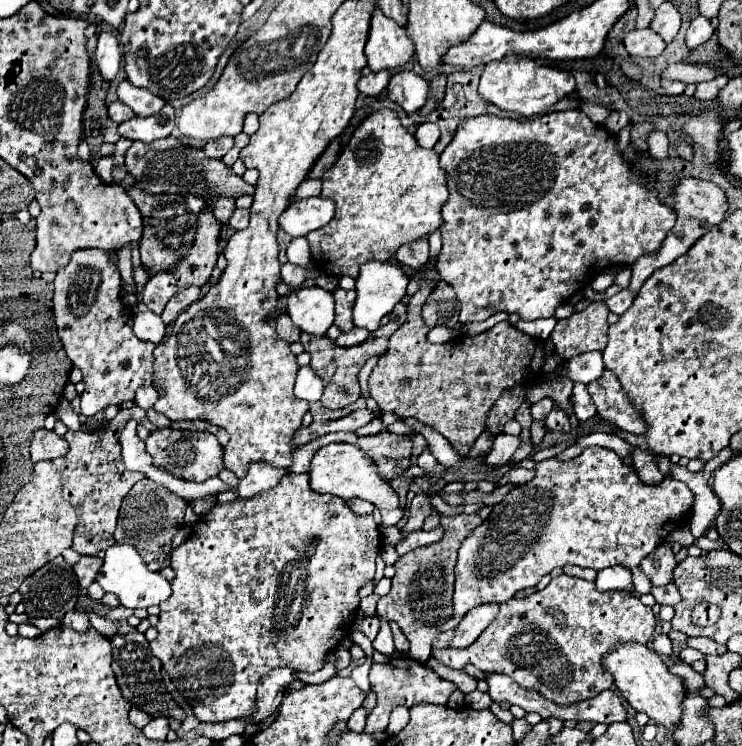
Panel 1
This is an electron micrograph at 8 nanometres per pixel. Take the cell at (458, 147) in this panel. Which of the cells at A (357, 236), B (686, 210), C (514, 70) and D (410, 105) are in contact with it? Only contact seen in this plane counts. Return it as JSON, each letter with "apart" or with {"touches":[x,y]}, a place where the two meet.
{"A":{"touches":[447,188]},"B":{"touches":[662,242]},"C":{"touches":[537,115]},"D":"apart"}

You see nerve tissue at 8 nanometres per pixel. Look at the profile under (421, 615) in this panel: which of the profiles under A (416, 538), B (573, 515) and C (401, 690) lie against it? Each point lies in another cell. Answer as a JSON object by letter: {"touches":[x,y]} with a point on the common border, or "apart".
{"A":{"touches":[425,545]},"B":{"touches":[454,575]},"C":{"touches":[416,660]}}

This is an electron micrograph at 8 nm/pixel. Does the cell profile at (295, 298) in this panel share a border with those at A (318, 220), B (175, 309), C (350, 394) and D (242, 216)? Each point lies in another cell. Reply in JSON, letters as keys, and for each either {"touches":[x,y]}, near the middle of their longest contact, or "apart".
{"A":"apart","B":"apart","C":{"touches":[312,334]},"D":"apart"}

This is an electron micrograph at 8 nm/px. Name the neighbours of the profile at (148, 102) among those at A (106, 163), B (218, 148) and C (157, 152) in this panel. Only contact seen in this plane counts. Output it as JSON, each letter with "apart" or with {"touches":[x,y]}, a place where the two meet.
{"A":"apart","B":"apart","C":"apart"}

